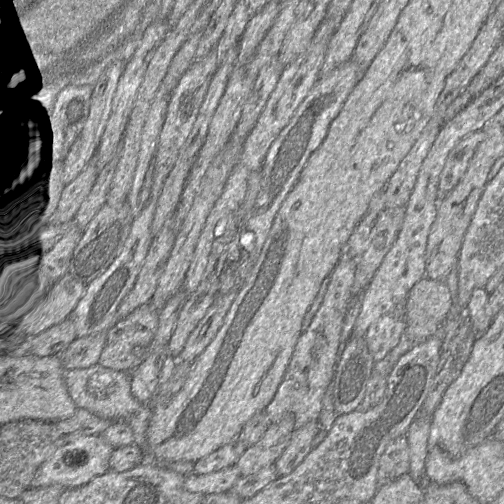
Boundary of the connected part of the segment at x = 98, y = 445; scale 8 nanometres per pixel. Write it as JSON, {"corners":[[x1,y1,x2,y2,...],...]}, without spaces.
{"corners":[[101,435,77,437,59,447,36,471,30,489,58,485,65,489,80,487,108,470,114,448]]}

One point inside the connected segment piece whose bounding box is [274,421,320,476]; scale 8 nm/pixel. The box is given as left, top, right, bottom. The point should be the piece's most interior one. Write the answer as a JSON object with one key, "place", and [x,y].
{"place":[300,444]}

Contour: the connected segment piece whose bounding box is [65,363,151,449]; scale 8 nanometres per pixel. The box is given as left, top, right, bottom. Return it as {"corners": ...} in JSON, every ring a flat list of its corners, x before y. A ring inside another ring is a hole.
{"corners":[[97,363,88,368,67,371,65,381,77,408,84,408,109,420,126,420,133,430,134,443,141,449,145,446,151,410,146,403,140,402,132,394,131,375,128,372,105,368]]}

